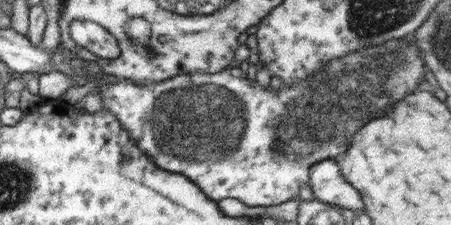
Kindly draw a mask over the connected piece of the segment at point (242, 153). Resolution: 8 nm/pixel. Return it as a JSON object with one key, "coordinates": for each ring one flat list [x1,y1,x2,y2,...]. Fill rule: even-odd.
{"coordinates":[[392,38,392,40,383,42,383,44,367,46,367,48,361,48,357,52,348,53,346,58,328,63,328,66,324,69,320,69,313,76,309,76,309,78,305,78,296,84,284,84,279,93,273,93,270,87,262,89,256,81,252,81,252,85,250,85,247,74,237,67,228,68,228,70,225,69,215,74,198,71,188,76,178,75,168,80,143,82,143,84,134,83,129,79,101,75,96,79,98,82,96,91,103,97,102,110,115,114,123,128,131,134,135,142,134,151,147,154,148,158,151,158,151,161,155,162,162,170,183,174,188,180,197,184,208,198,214,201,223,198,237,198,246,206,276,206,276,204,282,204,298,195,299,188,302,185,309,186,310,165,324,159,336,160,349,147,352,130,360,130,360,126,364,126,364,122,368,122,368,118,376,118,376,110,380,110,380,106,384,106,384,102,388,102,388,94,404,94,404,90,411,91,419,87,420,79,425,79,423,76,425,68,428,69,424,66,422,56,419,56,419,50,414,48,411,39,396,40,396,38]]}

